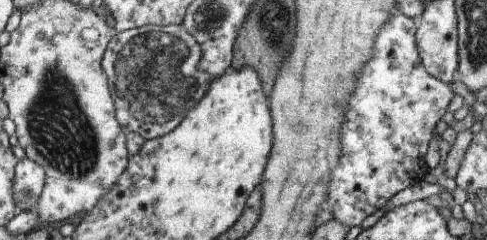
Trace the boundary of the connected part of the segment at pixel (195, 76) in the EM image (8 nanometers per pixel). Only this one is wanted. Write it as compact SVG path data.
M183 25L155 26L121 31L113 38L105 53L103 66L109 75L109 86L112 86L112 97L116 101L116 115L125 134L140 134L150 141L173 132L188 116L189 110L195 108L208 94L211 74L199 70L202 59L200 42Z

